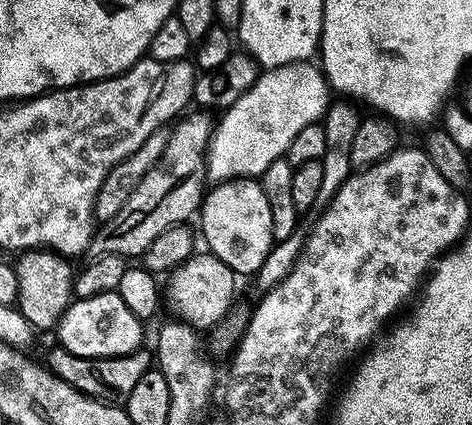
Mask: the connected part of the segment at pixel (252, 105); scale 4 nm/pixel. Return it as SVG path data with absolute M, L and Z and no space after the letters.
M318 64L286 65L264 72L256 85L222 114L223 122L218 122L207 162L210 180L222 183L262 178L274 161L286 158L289 143L297 134L326 118L332 101L332 90Z

